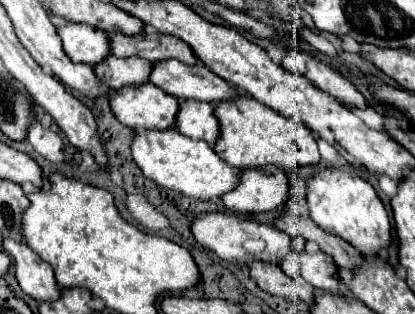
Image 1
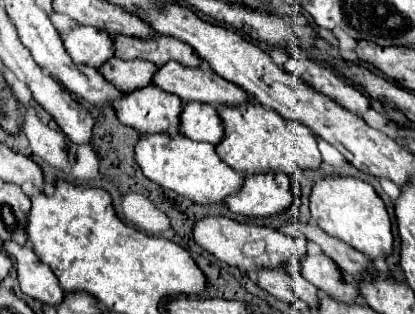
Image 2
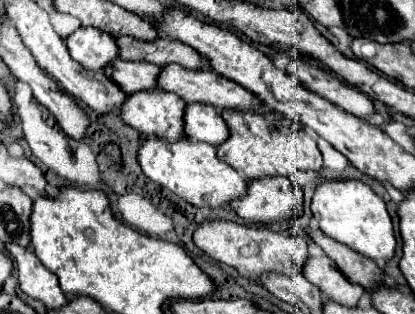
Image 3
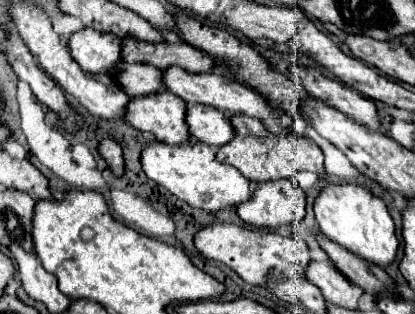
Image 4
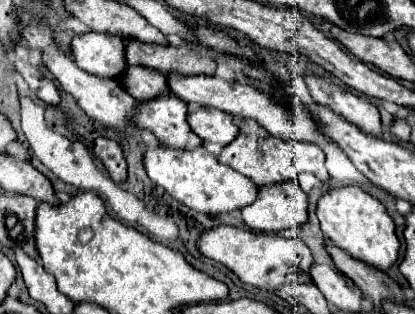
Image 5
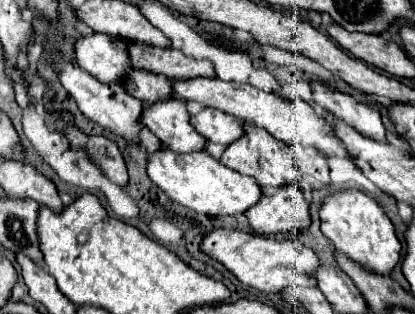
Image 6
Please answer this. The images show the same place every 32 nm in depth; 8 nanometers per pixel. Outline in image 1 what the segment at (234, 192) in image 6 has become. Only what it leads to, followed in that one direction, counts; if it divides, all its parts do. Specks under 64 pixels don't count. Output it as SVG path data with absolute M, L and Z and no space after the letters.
M136 130L136 136L130 144L132 158L146 178L158 186L172 188L190 198L210 200L222 196L236 188L238 174L234 168L224 164L220 156L204 140L192 140L178 130Z

